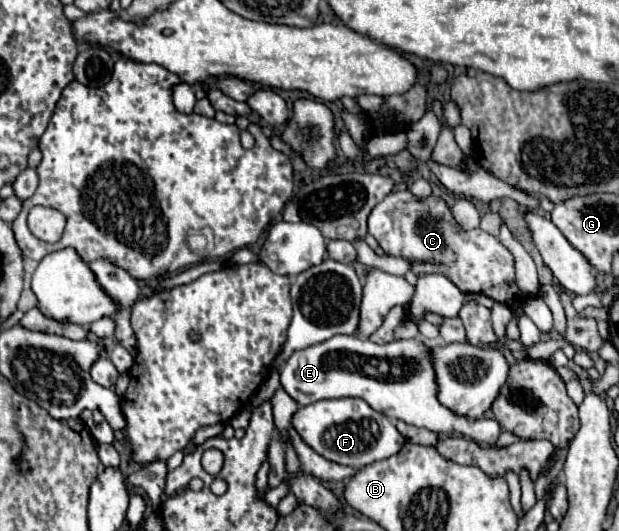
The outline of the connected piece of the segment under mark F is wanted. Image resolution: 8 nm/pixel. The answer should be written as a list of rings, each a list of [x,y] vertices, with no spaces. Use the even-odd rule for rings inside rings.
[[[351,397],[325,399],[319,403],[311,403],[307,407],[299,407],[293,419],[293,427],[303,437],[303,441],[309,447],[313,447],[319,455],[333,463],[355,469],[397,455],[405,443],[403,435],[395,429],[395,425],[391,425],[391,421],[385,415],[373,411],[361,399]]]

